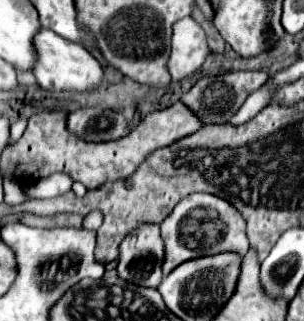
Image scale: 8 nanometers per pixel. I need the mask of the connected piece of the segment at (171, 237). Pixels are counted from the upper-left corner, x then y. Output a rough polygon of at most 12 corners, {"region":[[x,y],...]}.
{"region":[[187,195],[159,227],[163,275],[189,259],[249,251],[243,215]]}

